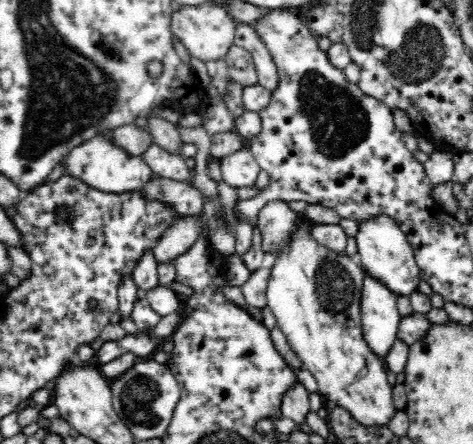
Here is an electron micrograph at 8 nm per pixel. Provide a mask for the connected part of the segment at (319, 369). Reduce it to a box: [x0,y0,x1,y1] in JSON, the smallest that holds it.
[266,219,396,427]

